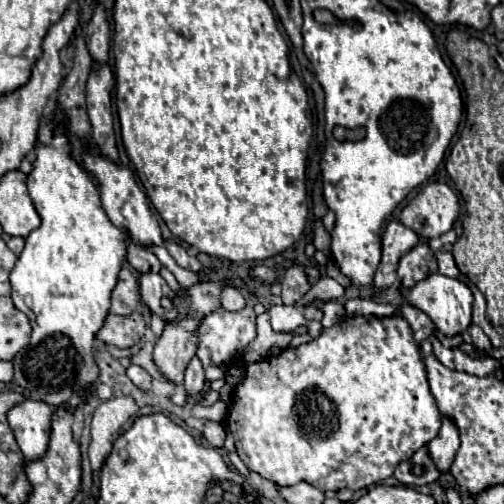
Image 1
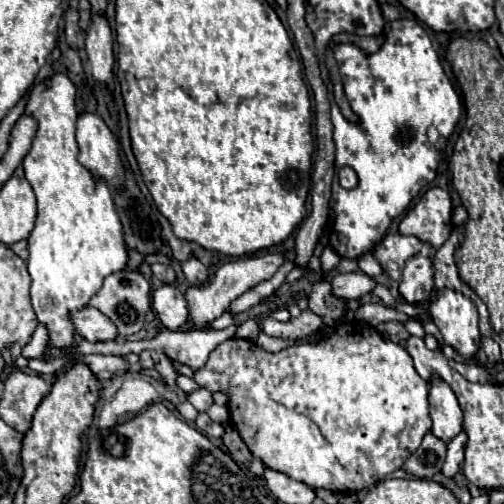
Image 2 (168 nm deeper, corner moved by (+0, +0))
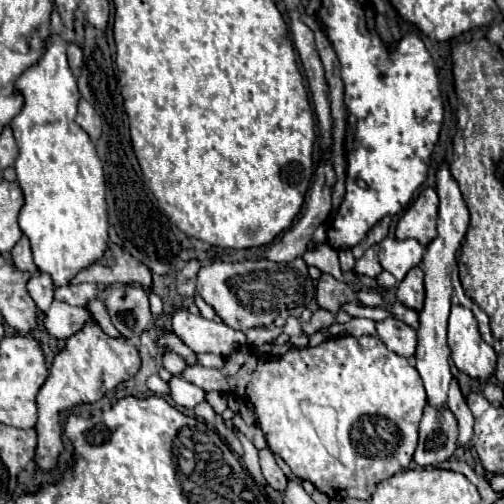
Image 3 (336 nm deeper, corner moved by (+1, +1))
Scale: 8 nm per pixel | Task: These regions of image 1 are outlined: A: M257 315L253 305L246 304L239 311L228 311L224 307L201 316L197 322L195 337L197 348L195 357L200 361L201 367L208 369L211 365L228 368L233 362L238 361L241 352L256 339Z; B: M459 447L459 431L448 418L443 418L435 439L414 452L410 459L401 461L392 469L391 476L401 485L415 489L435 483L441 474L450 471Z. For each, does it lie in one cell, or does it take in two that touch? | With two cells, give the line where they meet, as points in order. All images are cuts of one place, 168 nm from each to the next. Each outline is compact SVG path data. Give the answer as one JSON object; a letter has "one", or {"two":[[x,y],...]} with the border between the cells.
{"A":"one","B":{"two":[[427,446],[427,453],[441,473]]}}

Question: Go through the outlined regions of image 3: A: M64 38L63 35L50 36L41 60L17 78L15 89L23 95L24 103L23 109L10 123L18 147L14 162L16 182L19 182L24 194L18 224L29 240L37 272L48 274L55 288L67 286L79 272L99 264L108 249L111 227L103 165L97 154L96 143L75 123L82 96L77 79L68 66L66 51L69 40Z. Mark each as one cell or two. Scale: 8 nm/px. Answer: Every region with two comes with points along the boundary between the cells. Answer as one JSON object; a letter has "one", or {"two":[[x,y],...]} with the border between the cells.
{"A":"one"}

